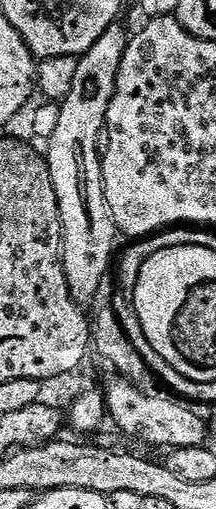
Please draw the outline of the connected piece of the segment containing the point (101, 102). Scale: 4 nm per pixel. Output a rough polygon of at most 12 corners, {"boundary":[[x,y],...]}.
{"boundary":[[130,29],[79,57],[47,142],[65,273],[82,306],[115,260],[101,157]]}

